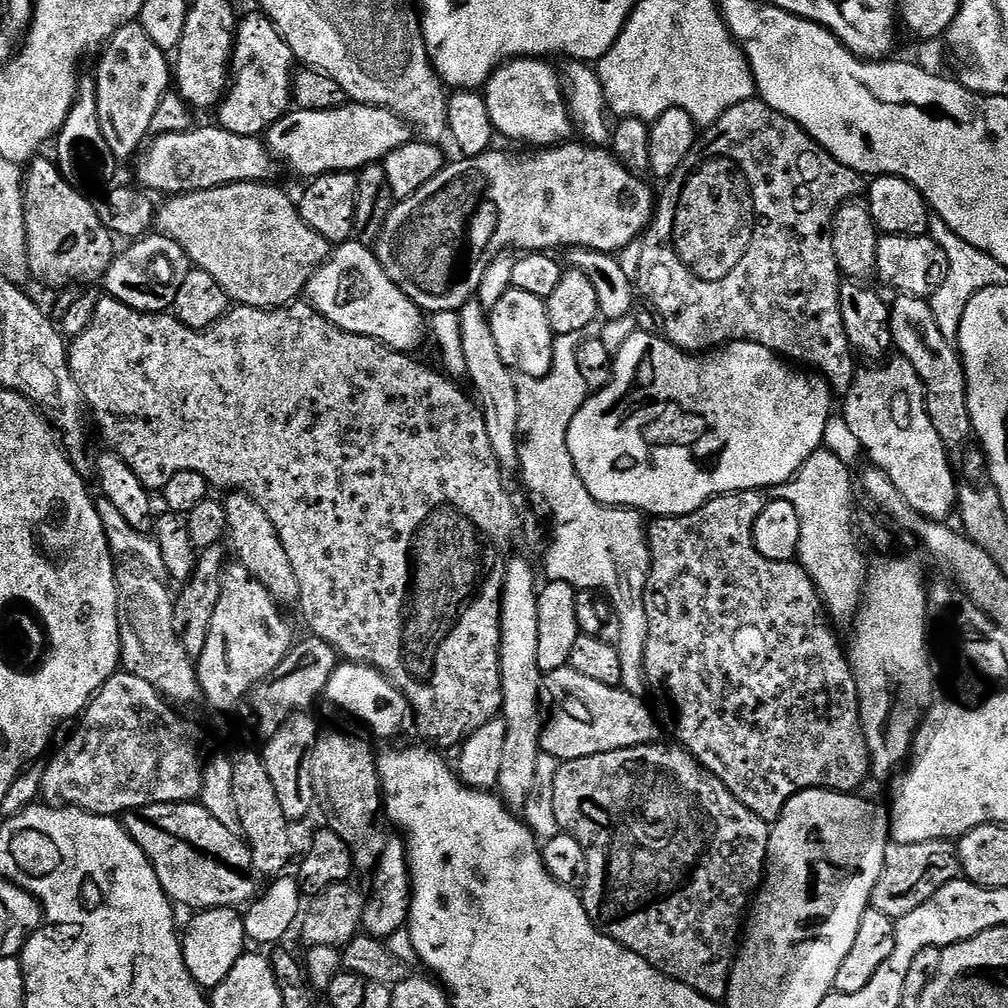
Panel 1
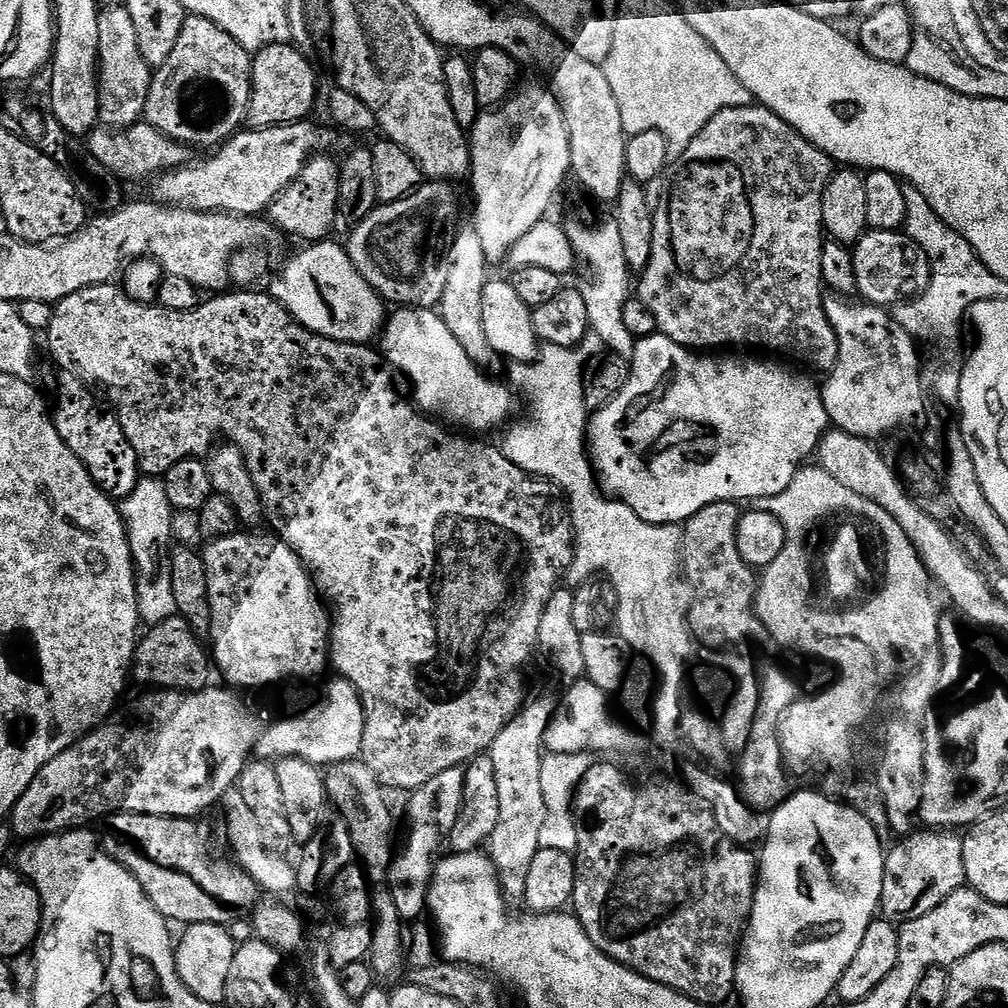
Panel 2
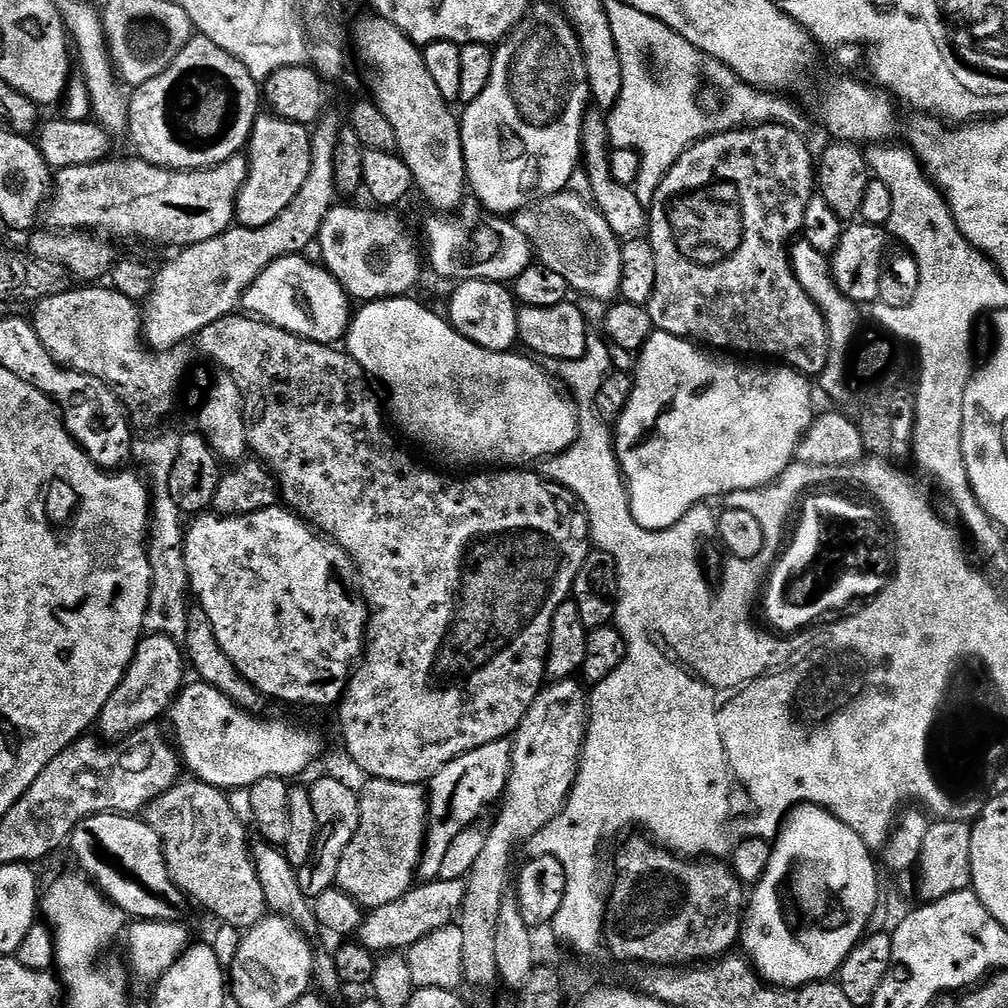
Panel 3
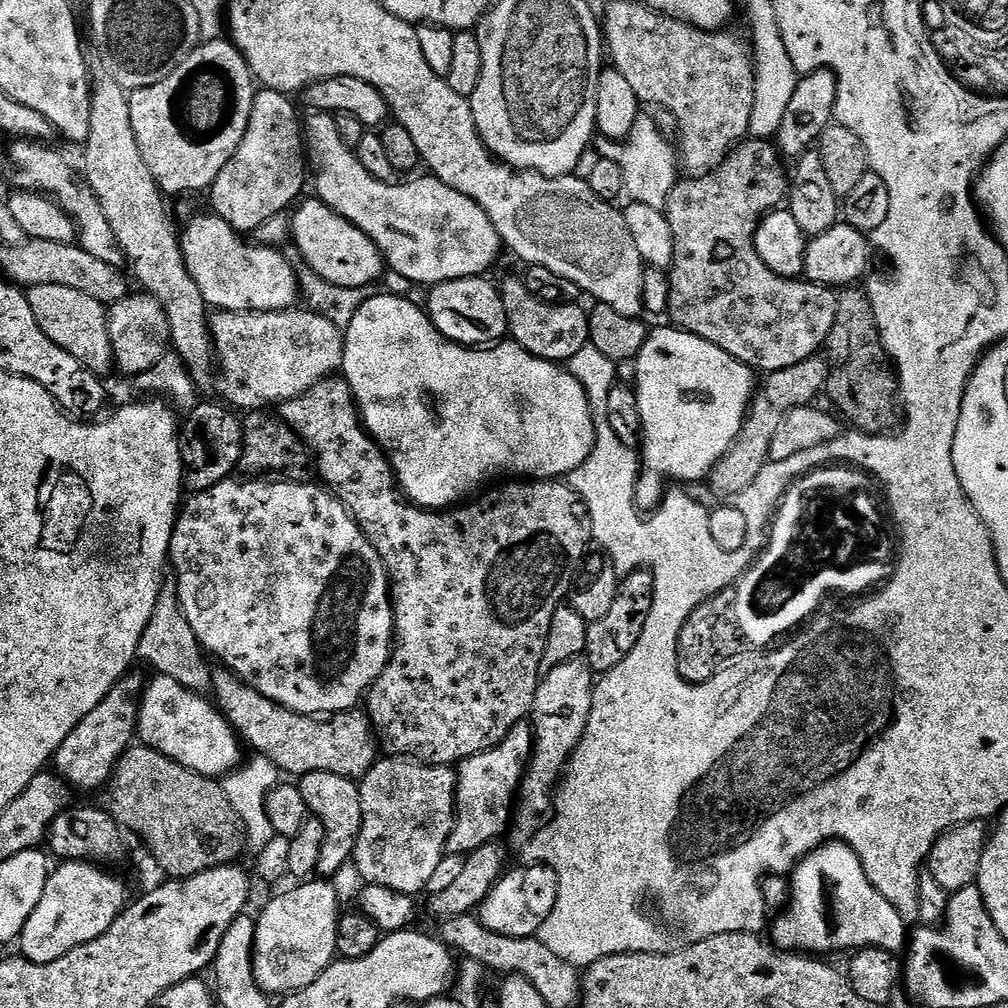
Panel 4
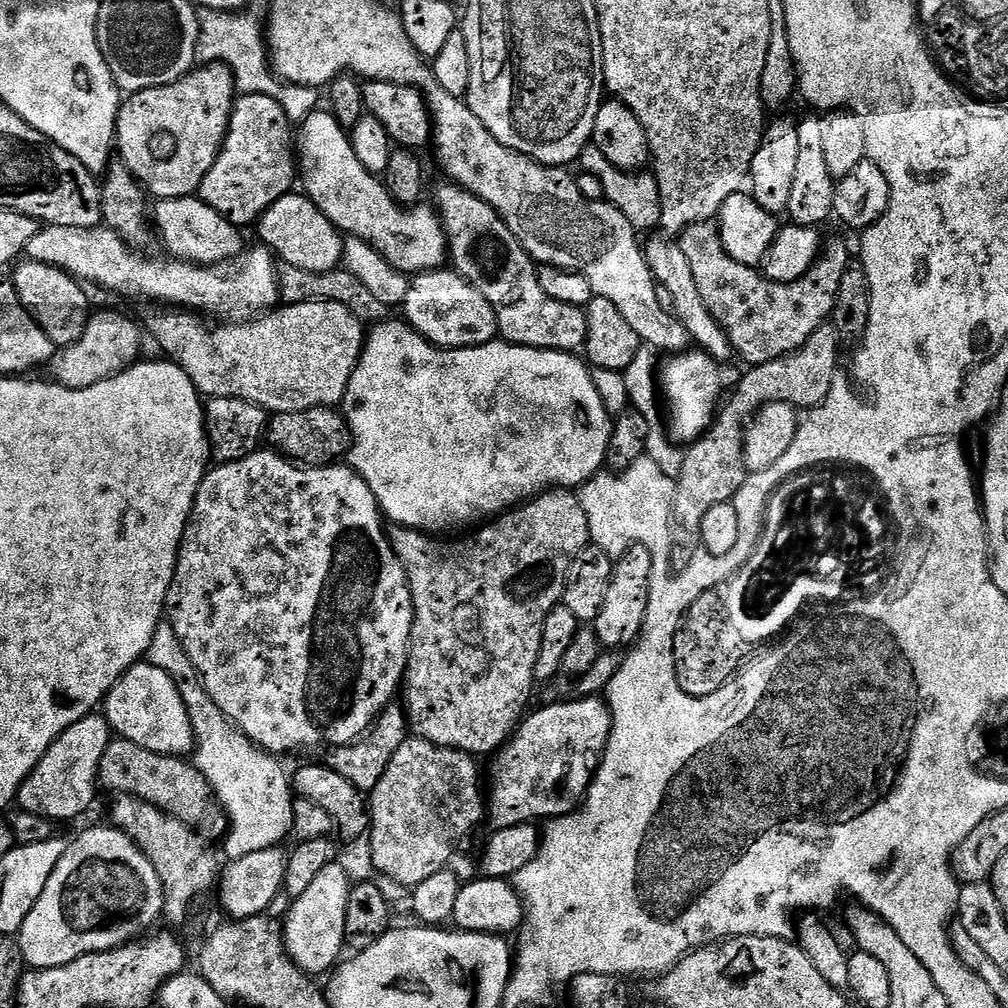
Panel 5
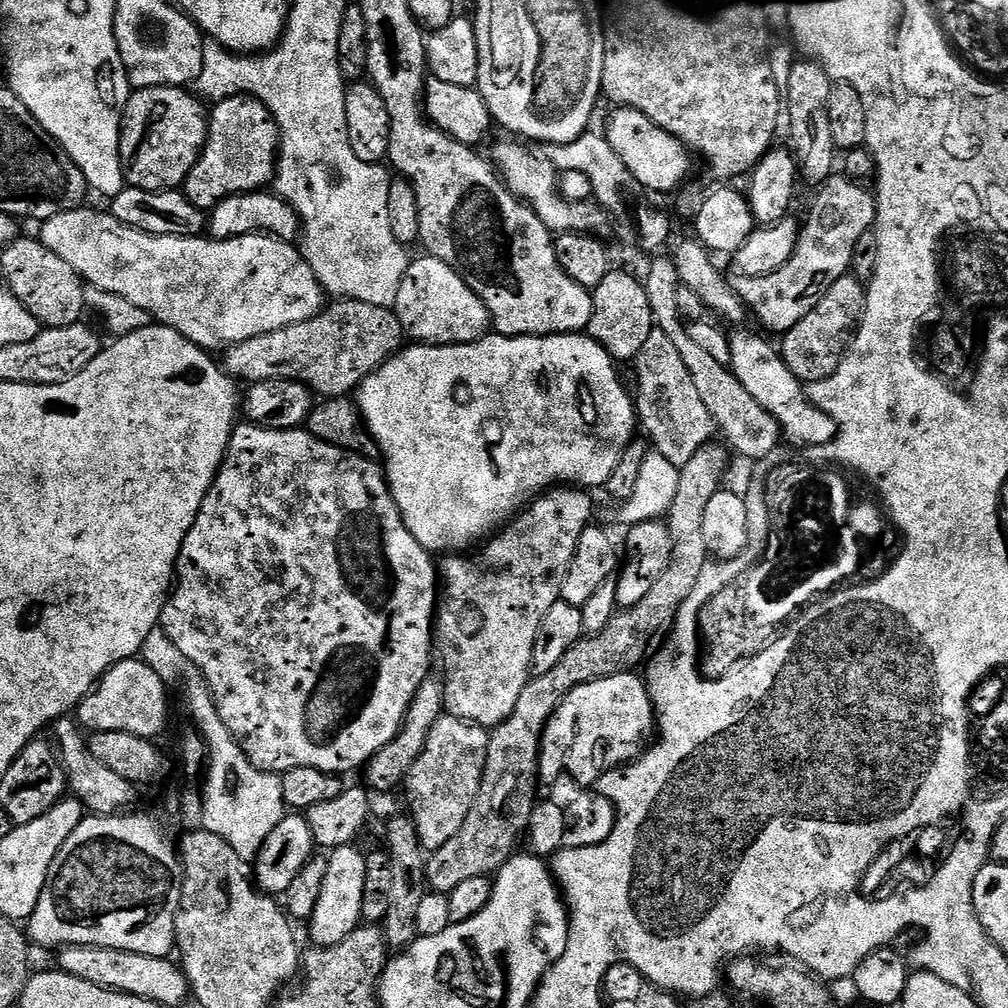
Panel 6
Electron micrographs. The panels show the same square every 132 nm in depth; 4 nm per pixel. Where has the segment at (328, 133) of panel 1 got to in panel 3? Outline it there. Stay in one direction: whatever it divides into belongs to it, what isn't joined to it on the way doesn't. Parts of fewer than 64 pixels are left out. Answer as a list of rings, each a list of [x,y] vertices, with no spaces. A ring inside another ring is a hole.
[[[243,155],[232,156],[212,168],[195,170],[159,168],[139,158],[112,159],[105,158],[98,164],[61,168],[55,173],[42,212],[43,219],[48,219],[49,229],[87,230],[93,234],[107,234],[109,237],[137,236],[152,244],[173,244],[173,249],[179,250],[189,244],[206,242],[233,227],[236,220],[236,196],[248,176],[248,162]]]

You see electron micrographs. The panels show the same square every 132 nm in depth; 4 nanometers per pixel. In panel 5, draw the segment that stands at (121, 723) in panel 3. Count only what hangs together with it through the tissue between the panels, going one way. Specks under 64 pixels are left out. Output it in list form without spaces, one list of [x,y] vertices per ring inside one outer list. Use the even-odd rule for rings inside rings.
[[[93,714],[74,722],[46,750],[34,770],[22,782],[18,804],[30,814],[45,816],[47,820],[76,820],[96,800],[100,779],[102,754],[114,738],[112,727],[103,714]]]

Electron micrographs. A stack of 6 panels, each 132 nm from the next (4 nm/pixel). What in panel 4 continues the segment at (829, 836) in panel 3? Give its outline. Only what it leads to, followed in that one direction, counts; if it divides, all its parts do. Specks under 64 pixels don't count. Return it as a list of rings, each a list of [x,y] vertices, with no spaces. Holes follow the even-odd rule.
[[[843,842],[823,844],[797,863],[790,876],[790,907],[780,915],[784,914],[785,916],[777,918],[770,940],[775,947],[785,952],[799,950],[804,954],[824,954],[820,952],[840,952],[843,948],[881,948],[896,954],[899,953],[899,948],[901,951],[906,944],[904,917],[898,914],[898,910],[889,900],[878,894],[870,878],[866,878],[866,870],[858,854],[854,854],[851,846]]]

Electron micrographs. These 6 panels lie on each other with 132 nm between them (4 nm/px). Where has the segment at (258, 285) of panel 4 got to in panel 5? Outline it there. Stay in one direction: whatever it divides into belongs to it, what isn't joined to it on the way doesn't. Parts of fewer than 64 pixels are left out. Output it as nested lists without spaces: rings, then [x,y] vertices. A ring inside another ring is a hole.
[[[195,195],[156,200],[150,212],[150,220],[158,233],[158,240],[168,247],[167,255],[189,264],[212,265],[233,261],[246,248],[246,243],[240,237],[243,236],[241,229],[222,218],[218,210],[214,210]]]

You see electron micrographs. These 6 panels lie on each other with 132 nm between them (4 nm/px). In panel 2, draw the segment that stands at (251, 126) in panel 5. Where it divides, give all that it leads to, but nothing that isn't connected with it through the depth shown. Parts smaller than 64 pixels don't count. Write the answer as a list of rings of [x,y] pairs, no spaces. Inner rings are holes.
[[[317,154],[309,159],[308,165],[302,170],[302,174],[293,182],[286,191],[272,203],[270,220],[281,233],[288,236],[297,236],[304,242],[319,242],[329,239],[333,235],[332,227],[336,224],[336,211],[342,208],[340,203],[341,165],[331,160],[331,155]]]

